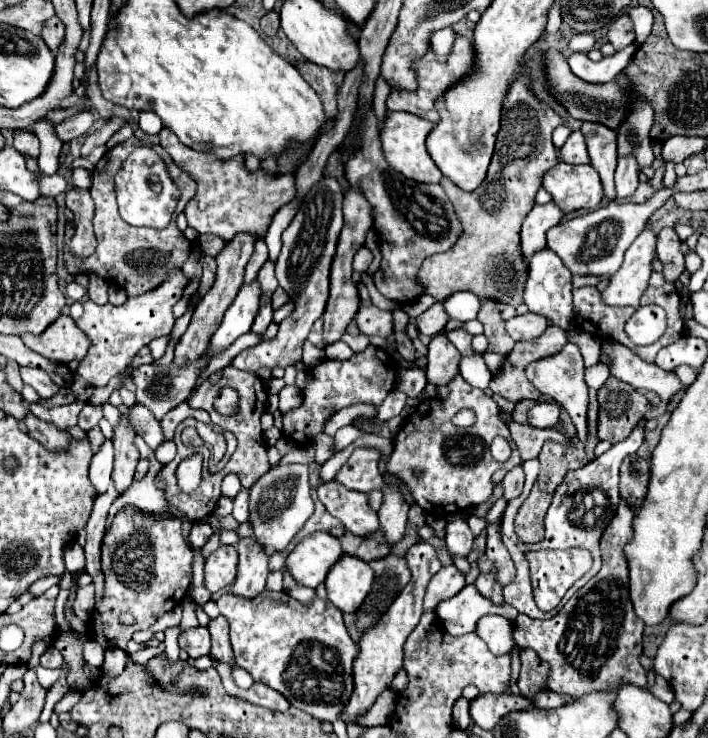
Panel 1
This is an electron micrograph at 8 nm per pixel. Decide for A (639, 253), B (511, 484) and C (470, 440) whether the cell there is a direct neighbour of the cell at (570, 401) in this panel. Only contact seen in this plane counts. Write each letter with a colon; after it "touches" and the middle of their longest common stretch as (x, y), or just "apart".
A: apart
B: apart
C: apart

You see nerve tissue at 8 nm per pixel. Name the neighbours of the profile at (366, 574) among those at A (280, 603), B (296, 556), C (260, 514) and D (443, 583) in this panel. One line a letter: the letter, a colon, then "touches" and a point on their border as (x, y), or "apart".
A: touches (335, 605)
B: touches (332, 566)
C: apart
D: apart

